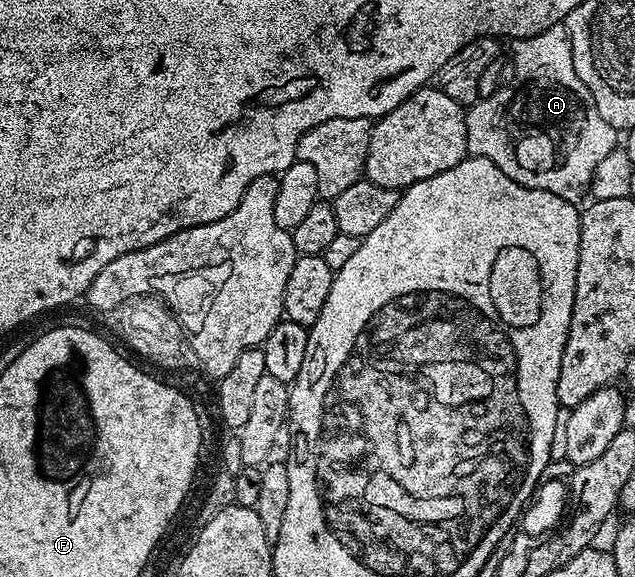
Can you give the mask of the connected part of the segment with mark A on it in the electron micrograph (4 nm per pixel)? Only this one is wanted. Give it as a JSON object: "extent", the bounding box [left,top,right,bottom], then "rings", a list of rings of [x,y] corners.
{"extent":[466,24,619,202],"rings":[[[565,24],[548,27],[548,31],[540,31],[540,35],[515,40],[513,45],[516,79],[466,109],[468,150],[473,156],[496,163],[496,167],[500,167],[508,179],[524,187],[552,191],[565,201],[581,202],[581,197],[587,196],[596,166],[619,144],[619,130],[612,128],[608,119],[596,111],[588,87],[580,75],[576,75],[570,31]]]}

